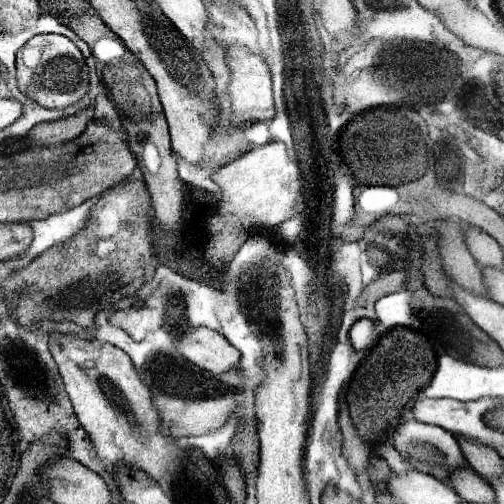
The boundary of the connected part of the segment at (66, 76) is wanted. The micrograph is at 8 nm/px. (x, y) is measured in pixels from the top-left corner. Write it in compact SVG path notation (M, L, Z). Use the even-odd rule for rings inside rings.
M38 34L16 54L18 88L44 108L66 108L80 102L90 88L90 74L82 52L72 40L60 34Z

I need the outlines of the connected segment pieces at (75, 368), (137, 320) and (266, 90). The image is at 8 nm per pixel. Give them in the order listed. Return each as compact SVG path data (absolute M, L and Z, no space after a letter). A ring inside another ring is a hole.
M50 334L50 352L58 364L74 412L88 432L102 464L108 470L122 466L144 470L158 484L170 486L182 470L182 450L174 438L160 432L160 414L154 408L152 392L136 374L130 356L110 344L78 340L64 334Z
M156 288L152 296L134 308L140 310L118 310L110 316L110 322L126 330L134 340L144 340L150 332L158 330L164 324L164 306L168 304L168 292Z
M228 46L228 64L232 70L232 82L228 86L230 98L232 98L232 110L236 112L234 122L264 122L274 118L276 106L272 96L272 74L264 60L252 52L248 52L244 46Z

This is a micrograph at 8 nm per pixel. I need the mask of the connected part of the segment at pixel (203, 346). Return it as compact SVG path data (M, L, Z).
M200 326L182 334L178 342L178 350L194 366L210 374L218 376L238 370L240 352L216 330Z

